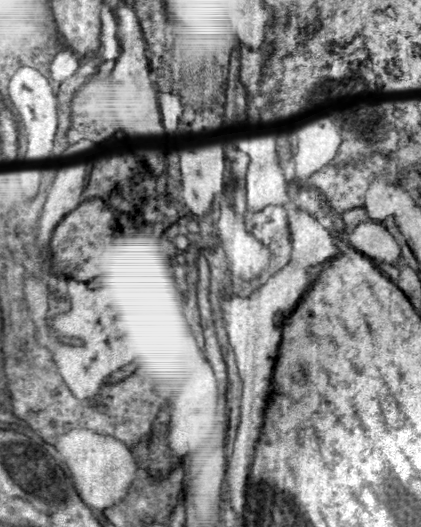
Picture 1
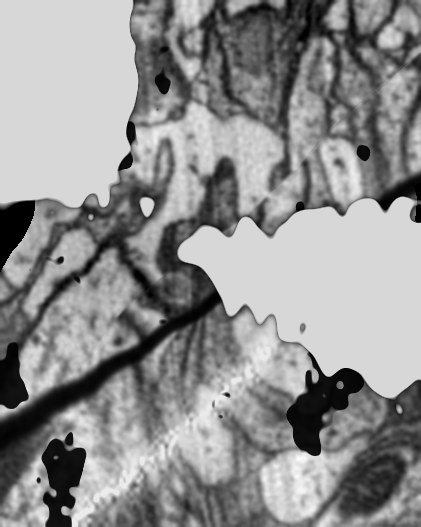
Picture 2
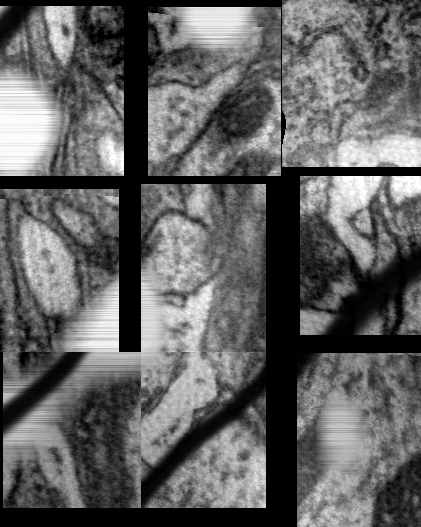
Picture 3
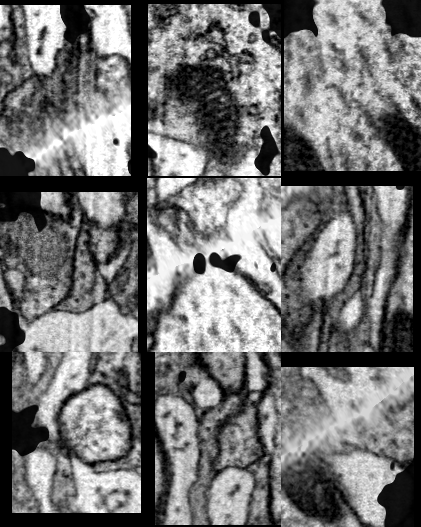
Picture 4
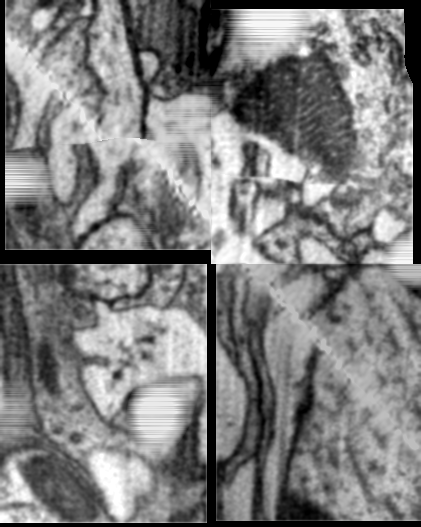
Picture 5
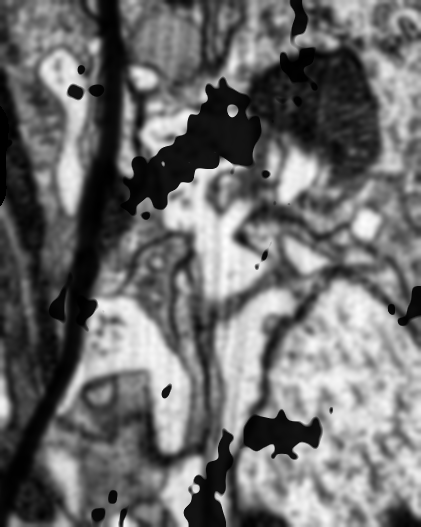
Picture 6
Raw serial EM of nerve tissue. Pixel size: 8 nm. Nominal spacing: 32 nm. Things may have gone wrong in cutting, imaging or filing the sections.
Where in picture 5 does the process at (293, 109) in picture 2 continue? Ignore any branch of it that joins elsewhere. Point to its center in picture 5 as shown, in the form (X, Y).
(110, 56)

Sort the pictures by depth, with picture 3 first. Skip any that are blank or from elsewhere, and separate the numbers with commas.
3, 2, 4, 1, 5, 6

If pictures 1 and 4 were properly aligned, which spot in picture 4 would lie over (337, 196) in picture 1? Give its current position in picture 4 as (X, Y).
(199, 221)

